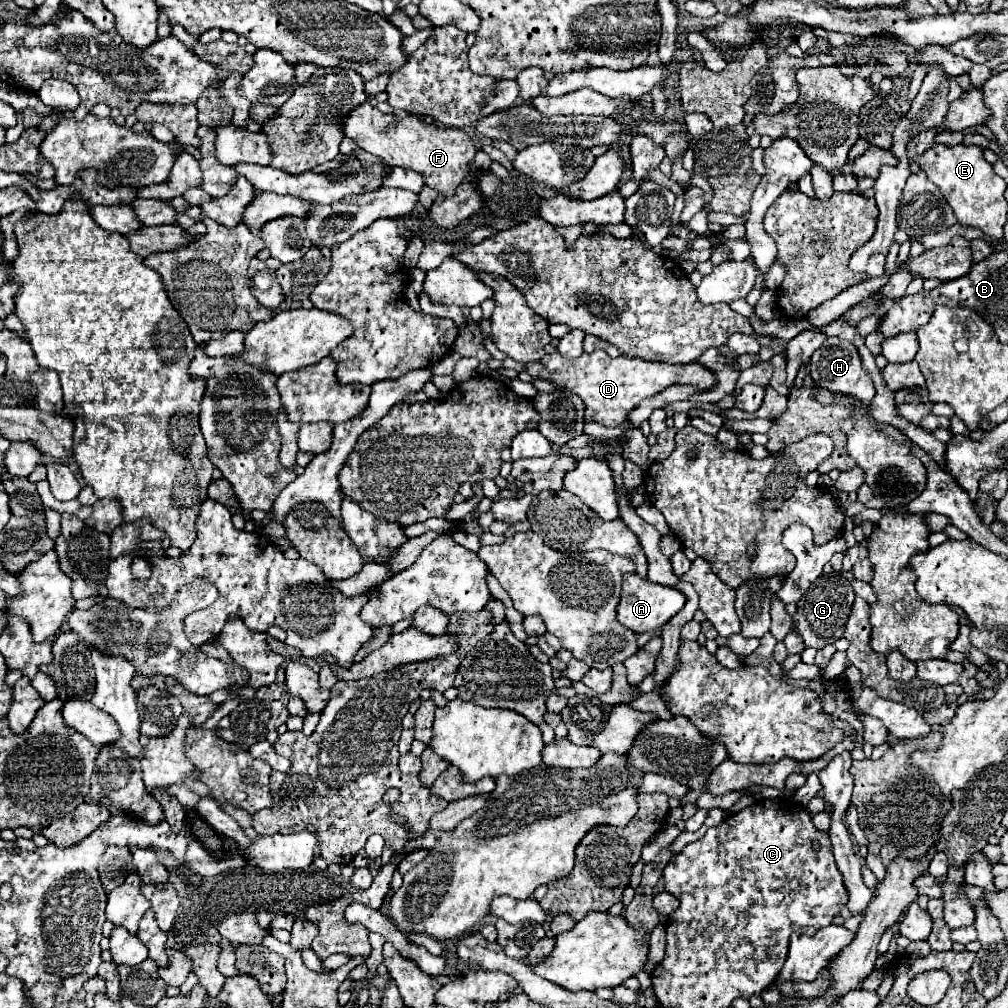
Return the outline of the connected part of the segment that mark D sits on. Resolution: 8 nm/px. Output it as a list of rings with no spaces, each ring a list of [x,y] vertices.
[[[596,350],[592,354],[582,354],[580,358],[566,360],[564,356],[546,354],[540,364],[550,372],[550,384],[556,384],[560,392],[574,392],[584,402],[584,420],[596,422],[600,426],[620,426],[628,410],[632,410],[642,398],[654,396],[672,384],[698,384],[700,388],[712,388],[716,376],[702,368],[700,364],[662,364],[646,362],[638,358],[618,356],[610,358],[606,352]]]

